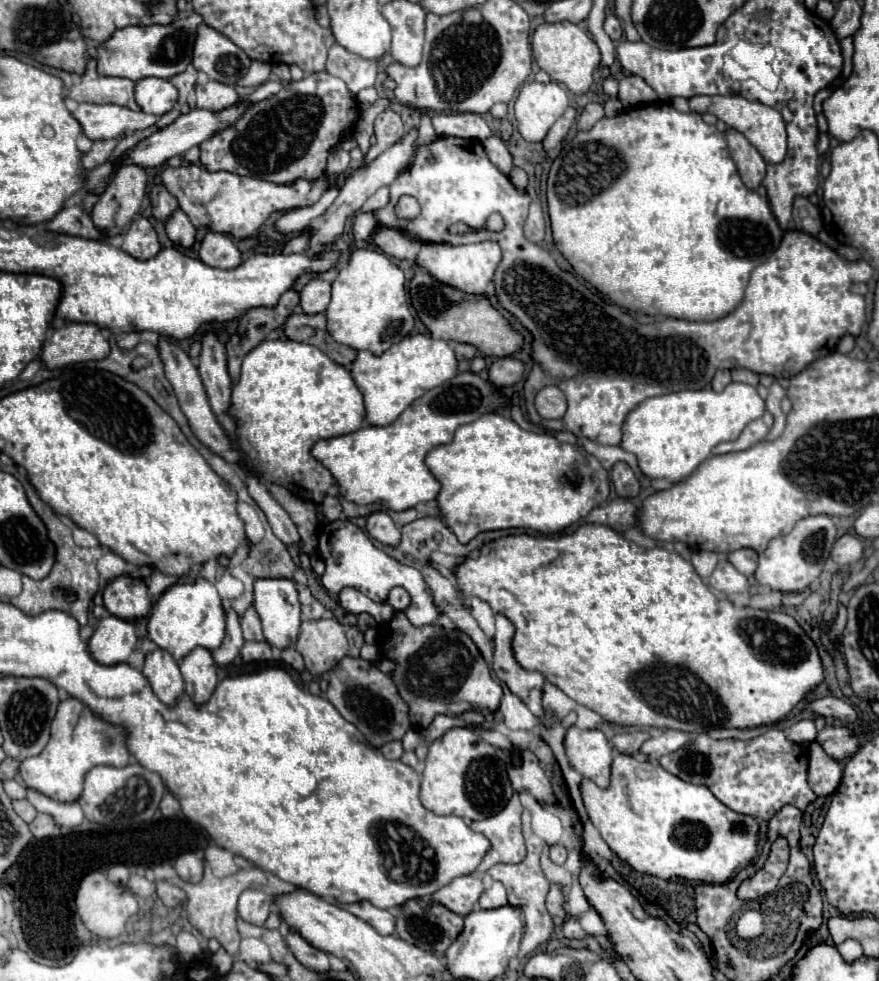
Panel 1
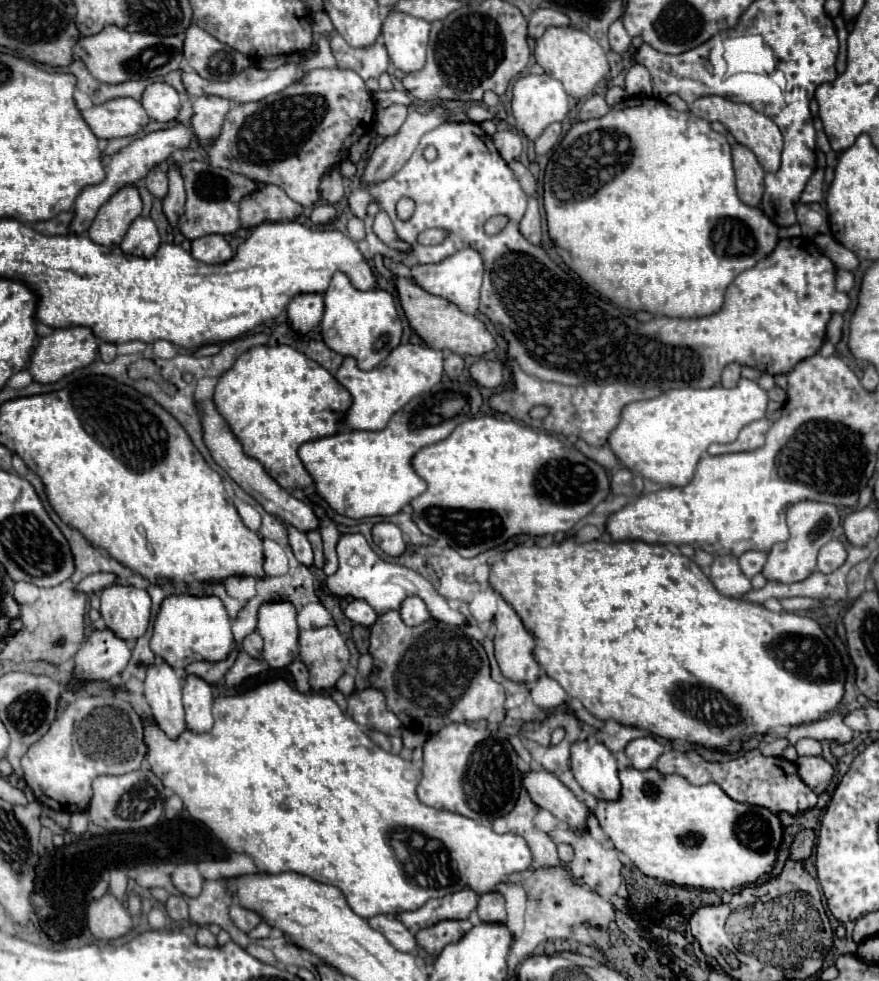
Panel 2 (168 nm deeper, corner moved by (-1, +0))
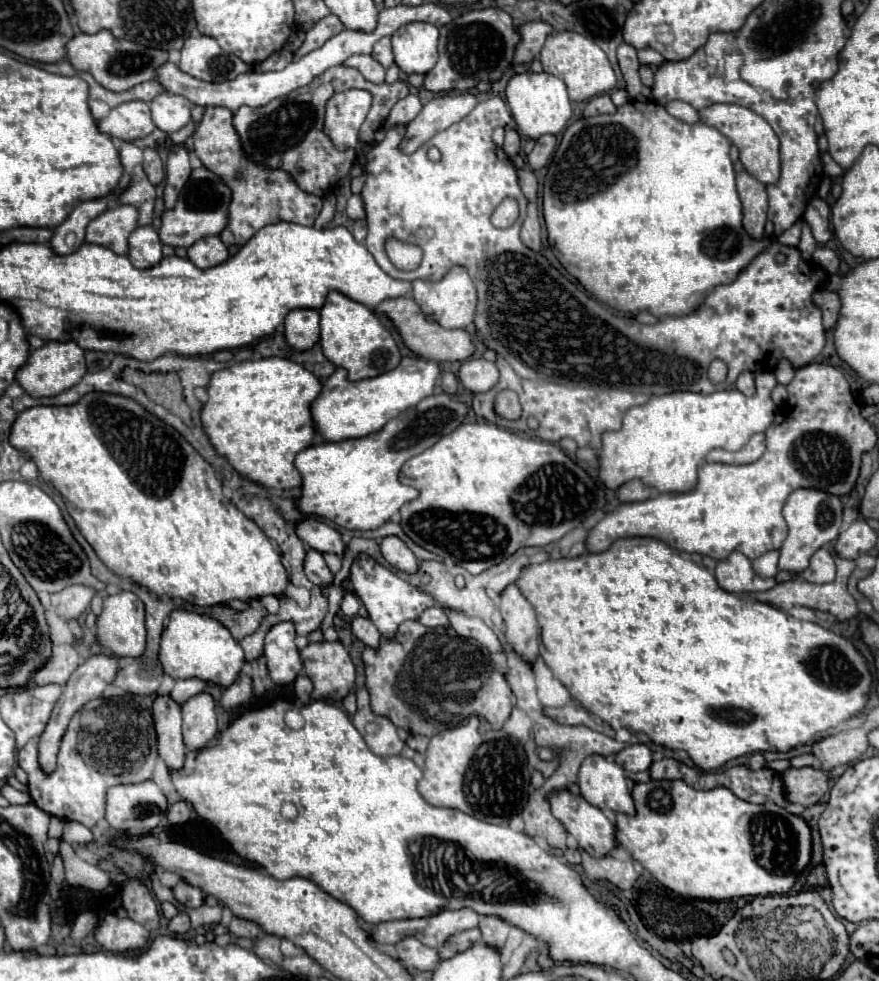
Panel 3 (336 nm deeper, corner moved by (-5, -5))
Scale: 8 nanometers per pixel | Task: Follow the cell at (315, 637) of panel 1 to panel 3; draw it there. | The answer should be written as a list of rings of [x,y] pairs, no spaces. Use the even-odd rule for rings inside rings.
[[[340,641],[310,643],[300,651],[300,657],[314,683],[312,699],[342,701],[354,687],[354,663]]]

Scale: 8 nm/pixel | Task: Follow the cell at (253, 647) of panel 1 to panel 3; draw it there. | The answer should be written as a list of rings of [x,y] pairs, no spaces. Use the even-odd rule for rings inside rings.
[[[240,673],[238,679],[228,689],[224,689],[222,699],[220,699],[220,705],[224,709],[230,709],[230,707],[236,707],[236,705],[246,703],[252,696],[252,679],[248,675]]]

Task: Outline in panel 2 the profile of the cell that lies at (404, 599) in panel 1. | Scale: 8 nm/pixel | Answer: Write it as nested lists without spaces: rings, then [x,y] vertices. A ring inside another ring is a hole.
[[[418,596],[406,598],[402,608],[400,608],[400,614],[402,614],[402,620],[406,620],[406,624],[410,624],[410,626],[418,626],[418,624],[432,618],[426,604],[424,604],[424,600],[418,598]]]

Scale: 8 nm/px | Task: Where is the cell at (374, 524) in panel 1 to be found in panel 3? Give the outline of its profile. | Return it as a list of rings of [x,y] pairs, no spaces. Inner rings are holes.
[[[394,535],[390,537],[384,537],[380,541],[380,551],[384,555],[384,559],[400,569],[400,571],[406,571],[406,573],[414,573],[418,569],[418,559],[414,559],[414,553],[406,547],[406,543]]]

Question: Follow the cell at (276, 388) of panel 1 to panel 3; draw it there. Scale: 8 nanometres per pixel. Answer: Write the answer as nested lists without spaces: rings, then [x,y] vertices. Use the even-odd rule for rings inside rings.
[[[284,357],[234,363],[210,379],[208,401],[202,407],[204,431],[216,451],[228,457],[246,479],[274,489],[300,487],[302,479],[294,467],[294,457],[314,443],[312,403],[320,391],[322,383],[314,373]]]

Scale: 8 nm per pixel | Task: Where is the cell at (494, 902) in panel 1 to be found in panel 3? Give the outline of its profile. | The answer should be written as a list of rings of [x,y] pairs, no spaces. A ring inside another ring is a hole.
[[[480,917],[480,931],[482,931],[482,941],[486,945],[492,945],[492,947],[504,947],[506,943],[506,937],[508,937],[508,931],[510,931],[510,923],[502,921],[500,917]]]

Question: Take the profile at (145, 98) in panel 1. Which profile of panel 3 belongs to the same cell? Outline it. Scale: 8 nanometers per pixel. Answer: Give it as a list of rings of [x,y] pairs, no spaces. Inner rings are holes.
[[[160,93],[158,97],[154,97],[154,101],[150,101],[152,121],[158,129],[174,133],[190,121],[190,107],[192,103],[182,95]]]

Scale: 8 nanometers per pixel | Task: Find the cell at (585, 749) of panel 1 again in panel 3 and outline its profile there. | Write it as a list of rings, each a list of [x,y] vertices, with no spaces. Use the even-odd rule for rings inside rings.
[[[604,755],[586,757],[578,771],[578,787],[590,805],[634,815],[634,803],[626,785],[624,769],[612,759],[606,759]]]

